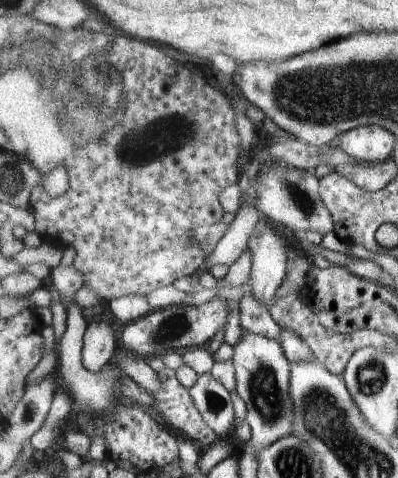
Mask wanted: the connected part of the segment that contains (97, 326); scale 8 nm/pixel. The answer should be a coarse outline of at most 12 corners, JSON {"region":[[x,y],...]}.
{"region":[[95,318],[83,335],[83,365],[102,371],[118,353],[114,329]]}

